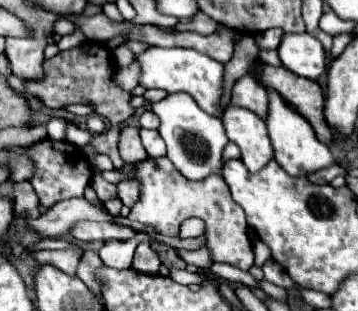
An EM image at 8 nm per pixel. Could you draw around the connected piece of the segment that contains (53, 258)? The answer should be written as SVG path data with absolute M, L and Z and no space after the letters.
M40 250L36 252L36 260L40 264L52 264L70 276L76 276L80 256L74 250Z

